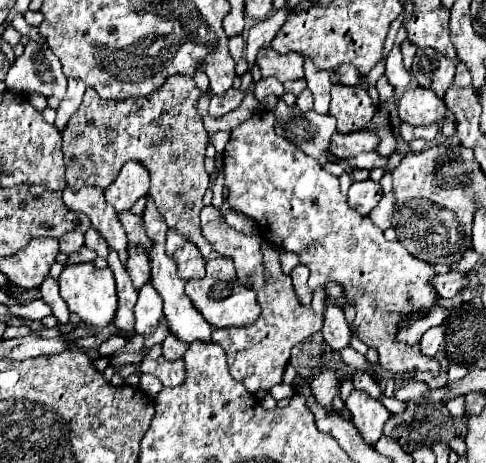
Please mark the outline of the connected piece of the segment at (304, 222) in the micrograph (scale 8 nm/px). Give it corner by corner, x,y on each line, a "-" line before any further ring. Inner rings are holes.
261,109
231,131
231,139
223,151
225,187
229,189
227,203
235,211
241,211
247,217
251,217
257,223
261,237
269,241
275,249
293,251
299,257
299,263
309,267
311,275
307,287
311,293
315,293
321,287
325,305
335,305
343,311
349,305
355,307
353,335
361,339
367,347
377,349
379,365
385,371
391,373
429,371
431,375
437,377
441,373
441,363
433,357
425,357
419,349
419,343
409,345
397,337
401,325
409,325
413,315
417,313
423,315
429,313
433,307
437,307
439,295
431,287
431,279
437,275
433,265
413,257
399,241
387,241
383,237
383,231
379,231
379,227
375,227
369,217
355,213
347,205
347,199
339,189
339,179
327,173
317,159
305,155
291,141
279,137
273,125
275,125
275,115
267,109
-
329,283
335,283
343,291
341,299
335,299
327,293

